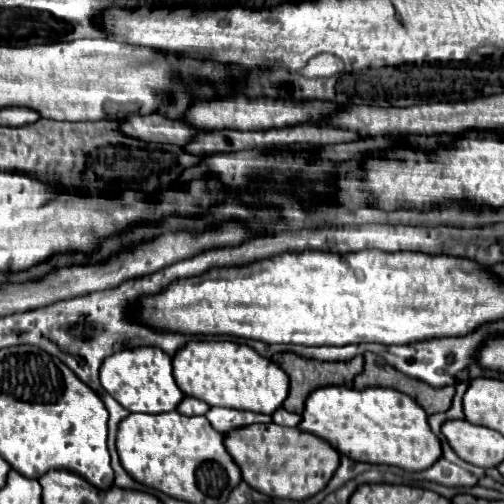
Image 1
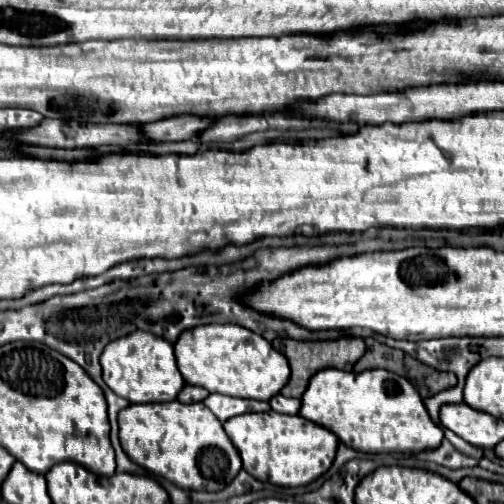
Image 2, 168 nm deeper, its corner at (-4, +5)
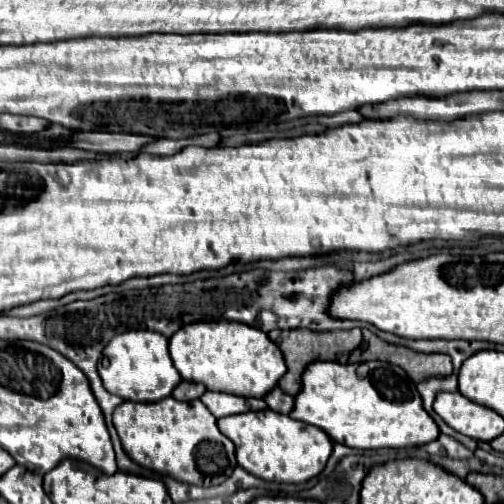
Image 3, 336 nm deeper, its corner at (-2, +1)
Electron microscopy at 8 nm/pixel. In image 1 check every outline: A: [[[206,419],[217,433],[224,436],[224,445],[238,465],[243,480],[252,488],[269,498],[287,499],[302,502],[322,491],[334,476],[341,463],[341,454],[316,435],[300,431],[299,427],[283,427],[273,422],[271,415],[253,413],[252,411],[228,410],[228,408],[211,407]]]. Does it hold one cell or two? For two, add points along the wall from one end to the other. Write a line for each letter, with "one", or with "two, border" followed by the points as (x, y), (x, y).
A: two, border (272, 422), (239, 426), (222, 435)

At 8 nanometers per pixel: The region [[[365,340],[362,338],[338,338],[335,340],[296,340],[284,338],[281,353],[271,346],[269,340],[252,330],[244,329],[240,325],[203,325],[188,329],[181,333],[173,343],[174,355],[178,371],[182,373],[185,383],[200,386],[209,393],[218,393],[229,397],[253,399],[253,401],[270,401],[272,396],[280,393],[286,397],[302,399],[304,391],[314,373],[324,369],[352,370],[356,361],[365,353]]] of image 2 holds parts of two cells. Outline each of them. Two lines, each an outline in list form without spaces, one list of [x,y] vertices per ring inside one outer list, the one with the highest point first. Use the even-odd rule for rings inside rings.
[[[203,325],[188,329],[180,334],[173,348],[185,383],[222,396],[270,401],[280,393],[291,374],[283,353],[274,350],[260,334],[240,325]]]
[[[340,337],[335,340],[314,340],[313,342],[284,338],[281,353],[287,358],[291,374],[287,384],[280,390],[280,394],[286,397],[302,399],[314,373],[319,373],[320,370],[324,369],[342,370],[345,363],[346,370],[352,370],[352,366],[356,365],[356,361],[359,361],[359,358],[365,353],[365,347],[365,340],[362,340],[362,338]]]

